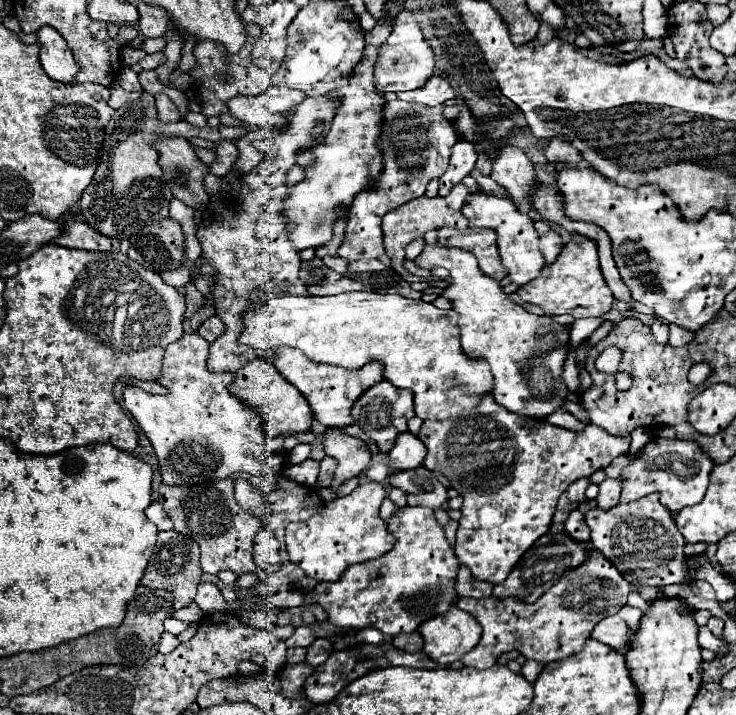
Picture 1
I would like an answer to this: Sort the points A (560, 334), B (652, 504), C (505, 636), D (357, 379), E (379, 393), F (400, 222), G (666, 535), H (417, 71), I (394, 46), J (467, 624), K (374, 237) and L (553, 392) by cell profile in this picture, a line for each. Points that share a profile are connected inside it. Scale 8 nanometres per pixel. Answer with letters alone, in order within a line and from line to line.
A L
B G
C
D
E
F
H I
J
K

